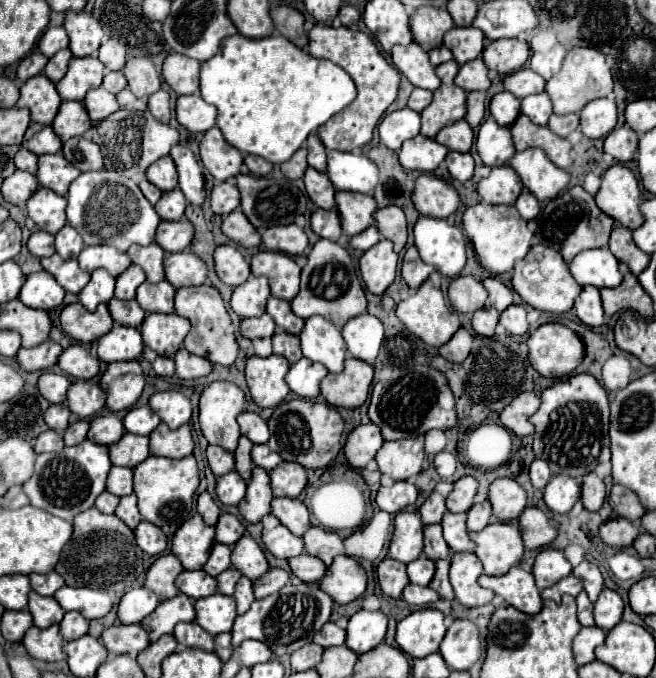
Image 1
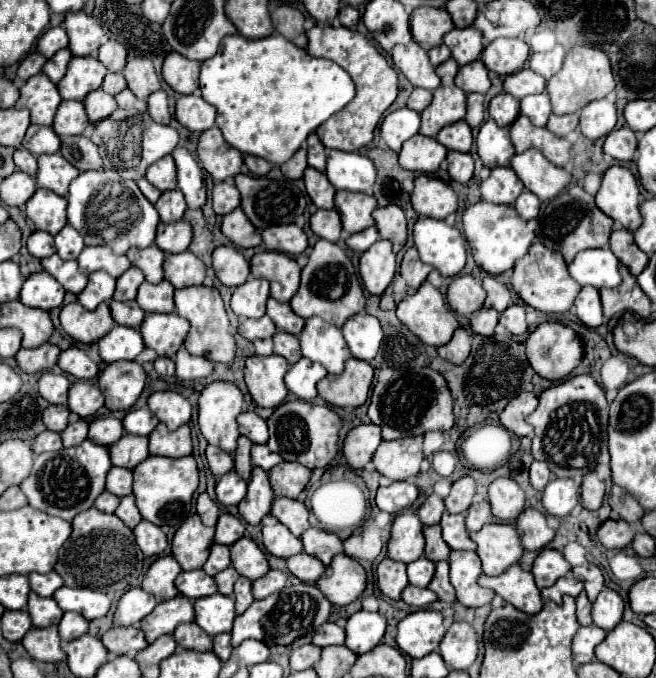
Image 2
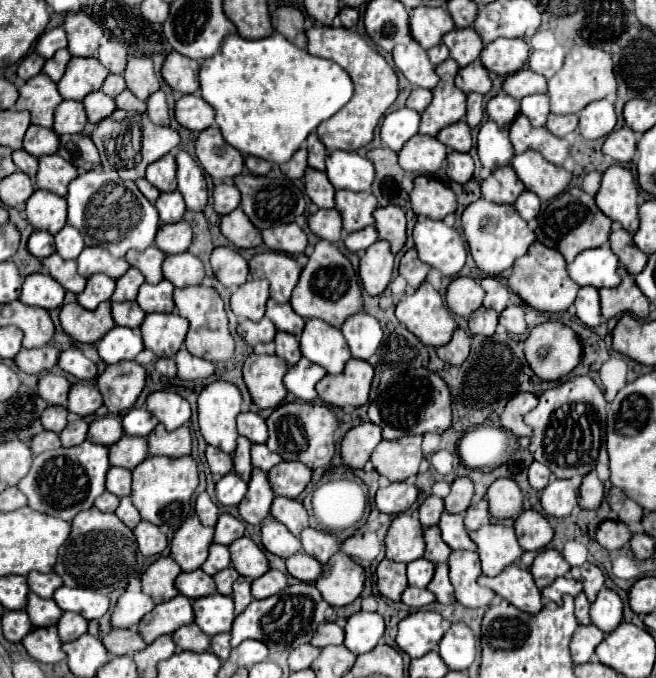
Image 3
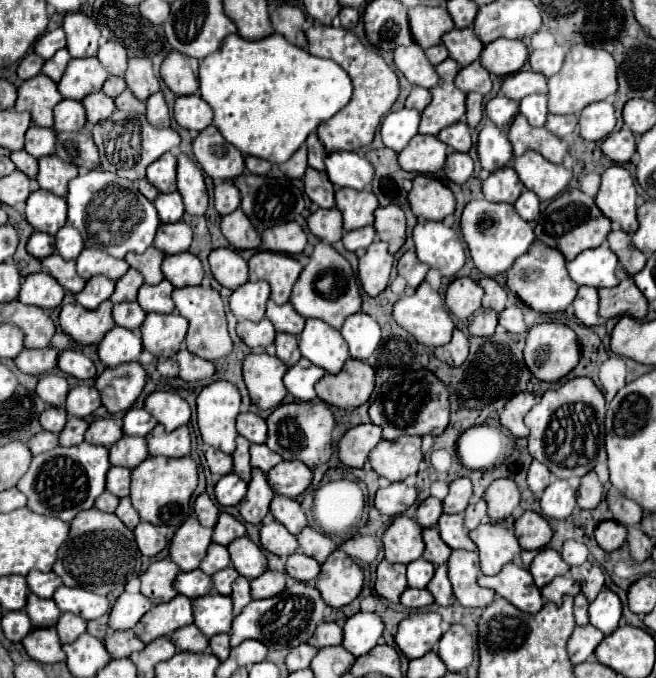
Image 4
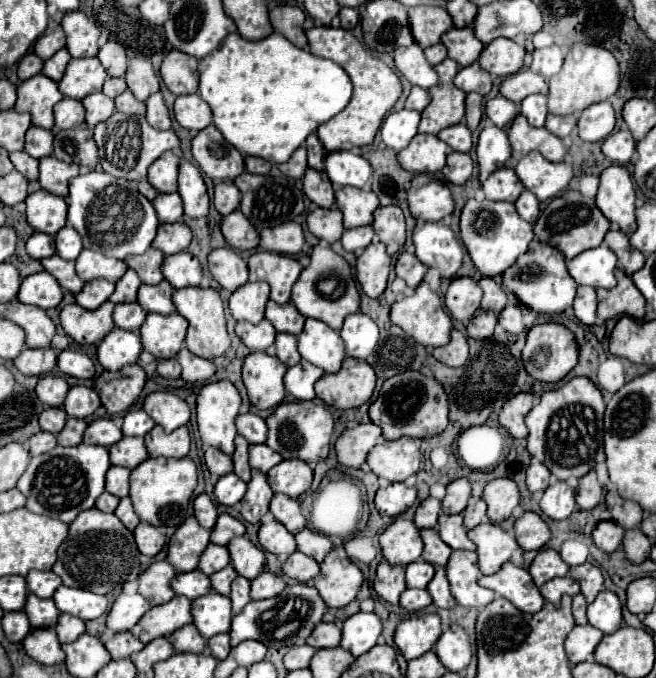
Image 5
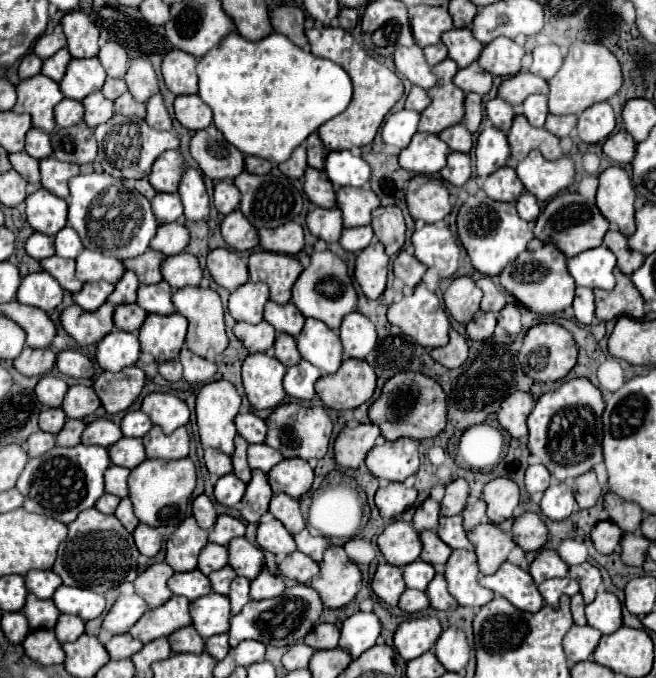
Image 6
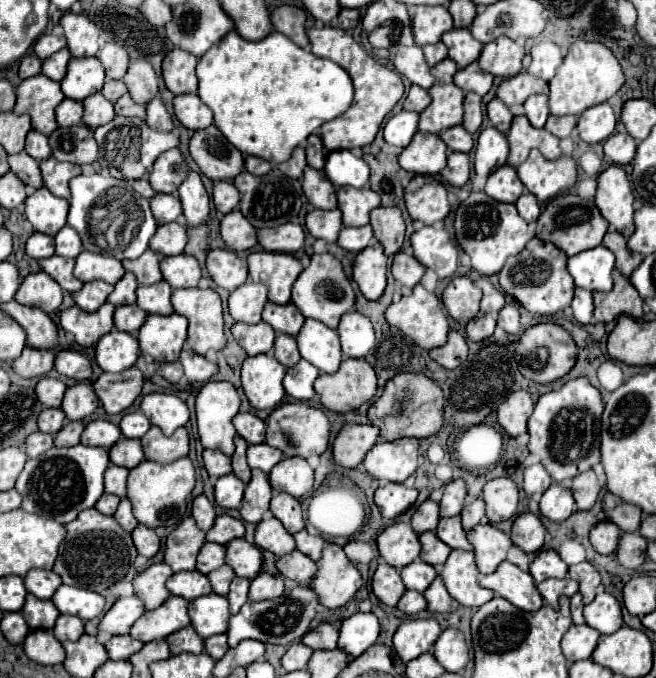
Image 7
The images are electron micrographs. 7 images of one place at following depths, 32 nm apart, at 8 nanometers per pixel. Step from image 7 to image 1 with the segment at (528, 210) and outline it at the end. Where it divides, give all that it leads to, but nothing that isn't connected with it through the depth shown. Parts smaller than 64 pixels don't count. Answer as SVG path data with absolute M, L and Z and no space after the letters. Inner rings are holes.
M524 190L524 192L520 194L520 198L516 200L516 208L518 208L518 212L520 212L520 216L522 216L524 220L532 220L532 218L536 218L538 212L540 212L540 204L538 204L536 196L534 196L532 192L528 192L528 190Z

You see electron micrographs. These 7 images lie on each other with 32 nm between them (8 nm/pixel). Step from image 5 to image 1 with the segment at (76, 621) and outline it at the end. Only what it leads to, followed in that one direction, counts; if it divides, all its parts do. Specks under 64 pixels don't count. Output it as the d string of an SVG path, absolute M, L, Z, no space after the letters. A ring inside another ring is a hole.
M66 612L64 620L60 622L62 638L68 642L84 636L86 632L88 632L88 620L80 612Z

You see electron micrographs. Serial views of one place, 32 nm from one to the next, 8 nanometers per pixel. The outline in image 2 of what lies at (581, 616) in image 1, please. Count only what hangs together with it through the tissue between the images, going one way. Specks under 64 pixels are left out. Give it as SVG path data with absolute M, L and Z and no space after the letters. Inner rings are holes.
M580 592L576 598L576 614L578 614L578 622L582 626L592 624L592 602L588 600L588 596L584 592Z

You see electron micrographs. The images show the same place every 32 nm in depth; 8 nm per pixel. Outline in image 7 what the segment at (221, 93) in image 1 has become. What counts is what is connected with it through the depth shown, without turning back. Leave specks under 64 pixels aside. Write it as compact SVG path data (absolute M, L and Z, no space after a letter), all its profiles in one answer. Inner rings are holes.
M228 32L218 46L212 46L196 66L200 100L214 112L216 128L234 144L242 154L260 156L270 164L288 160L292 150L316 132L324 122L340 116L352 104L352 80L344 68L336 62L318 58L312 52L300 50L292 40L272 32L264 40L248 42L238 32Z

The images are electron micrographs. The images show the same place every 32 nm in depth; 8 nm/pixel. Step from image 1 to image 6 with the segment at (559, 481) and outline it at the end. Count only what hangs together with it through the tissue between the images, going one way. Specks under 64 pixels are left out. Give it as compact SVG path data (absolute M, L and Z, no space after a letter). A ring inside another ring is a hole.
M564 482L550 484L540 500L540 508L550 520L566 520L576 510L572 488Z

